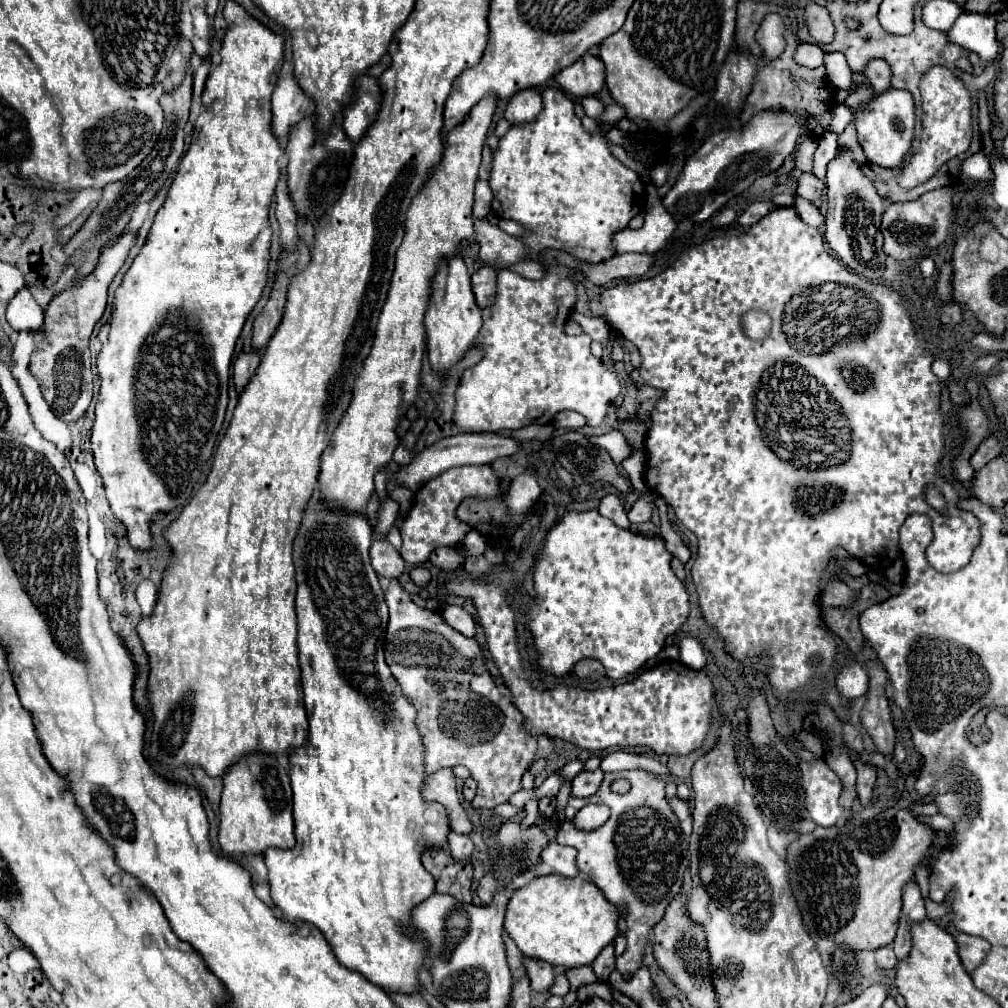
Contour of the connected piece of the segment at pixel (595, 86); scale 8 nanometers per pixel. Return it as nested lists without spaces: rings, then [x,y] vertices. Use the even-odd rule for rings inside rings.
[[[590,53],[584,57],[584,61],[576,61],[576,65],[562,69],[556,75],[556,81],[568,95],[574,95],[578,99],[598,95],[606,85],[606,67],[598,57]]]

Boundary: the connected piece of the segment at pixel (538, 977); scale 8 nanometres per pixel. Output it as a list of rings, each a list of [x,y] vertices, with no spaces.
[[[528,959],[528,977],[532,983],[532,991],[548,993],[554,983],[554,967],[538,959]]]

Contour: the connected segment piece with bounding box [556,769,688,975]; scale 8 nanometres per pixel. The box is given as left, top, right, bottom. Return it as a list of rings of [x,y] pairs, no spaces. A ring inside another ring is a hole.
[[[620,771],[606,773],[600,789],[586,797],[570,797],[566,817],[574,817],[580,807],[588,803],[606,803],[612,811],[610,819],[596,831],[578,831],[572,821],[564,821],[556,841],[578,849],[576,865],[592,883],[604,893],[604,897],[616,905],[626,919],[626,951],[616,957],[616,971],[622,975],[634,975],[642,967],[644,949],[652,937],[654,925],[664,917],[668,903],[680,893],[682,877],[688,865],[688,845],[680,831],[680,823],[664,799],[666,781],[646,771]],[[610,777],[624,777],[632,789],[628,793],[614,793],[610,789]]]

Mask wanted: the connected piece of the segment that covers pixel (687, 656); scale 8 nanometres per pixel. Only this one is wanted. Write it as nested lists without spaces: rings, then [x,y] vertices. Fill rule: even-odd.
[[[686,635],[680,639],[678,643],[678,651],[680,651],[680,661],[692,669],[702,669],[706,665],[706,655],[704,649],[700,645],[698,639]]]

